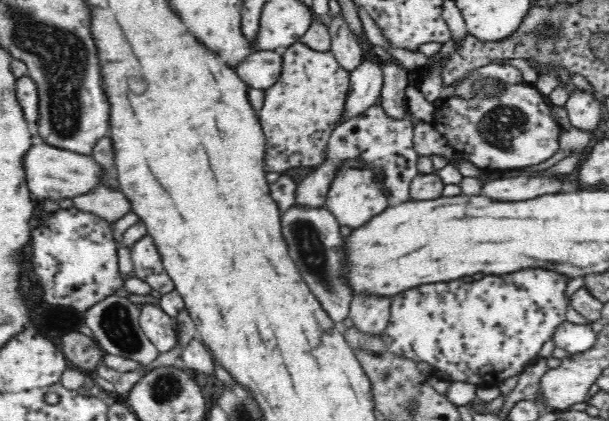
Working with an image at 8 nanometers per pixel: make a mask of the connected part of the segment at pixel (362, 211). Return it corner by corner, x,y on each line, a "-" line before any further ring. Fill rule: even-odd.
342,163
337,167
330,182
324,207
338,219
340,225
348,227
362,227
376,215
388,209
388,203
393,203
391,197
378,187
378,182
372,168
358,163

